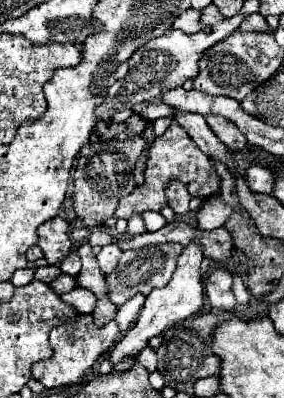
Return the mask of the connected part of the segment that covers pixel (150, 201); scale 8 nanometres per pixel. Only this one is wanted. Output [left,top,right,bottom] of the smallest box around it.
[114,123,220,219]

